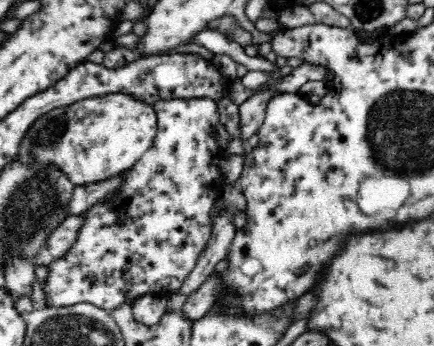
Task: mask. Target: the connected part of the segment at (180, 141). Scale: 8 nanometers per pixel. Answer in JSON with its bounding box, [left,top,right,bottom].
[42,97,227,313]

